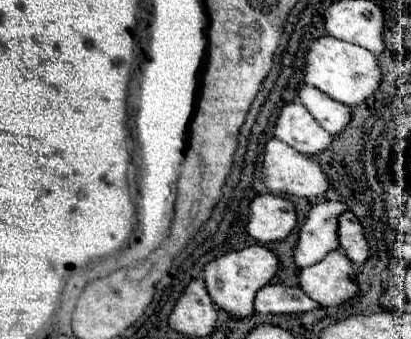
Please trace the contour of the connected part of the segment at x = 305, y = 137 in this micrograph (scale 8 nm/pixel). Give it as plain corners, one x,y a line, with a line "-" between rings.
290,102
280,108
272,134
302,154
316,154
332,142
332,134
320,128
300,102

